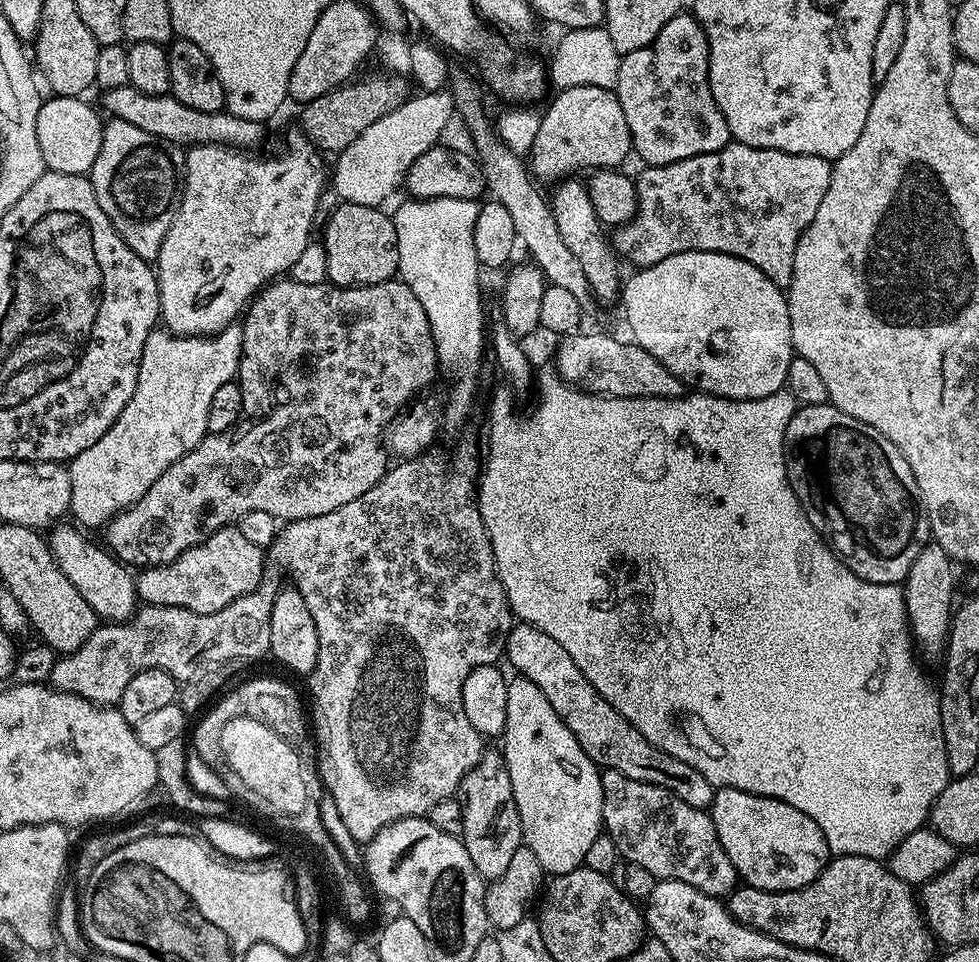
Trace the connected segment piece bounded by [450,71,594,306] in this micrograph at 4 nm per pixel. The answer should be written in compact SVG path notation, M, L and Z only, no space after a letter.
M453 71L450 76L450 91L458 101L459 119L461 116L472 131L472 140L476 143L474 152L478 157L481 174L484 176L484 187L490 193L491 199L506 206L506 211L510 213L510 219L514 222L517 241L532 255L529 256L531 263L540 267L548 284L563 286L567 292L574 294L574 298L578 298L580 304L591 305L590 302L593 303L594 297L586 282L586 273L582 271L582 262L578 262L578 258L574 258L573 252L570 251L570 246L562 242L562 234L558 234L558 222L552 213L551 203L535 188L537 185L525 161L500 143L499 139L494 138L490 131L490 120L488 124L471 78Z

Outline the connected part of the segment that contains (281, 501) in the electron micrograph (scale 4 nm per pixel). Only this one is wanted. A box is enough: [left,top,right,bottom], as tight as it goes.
[107,278,438,570]

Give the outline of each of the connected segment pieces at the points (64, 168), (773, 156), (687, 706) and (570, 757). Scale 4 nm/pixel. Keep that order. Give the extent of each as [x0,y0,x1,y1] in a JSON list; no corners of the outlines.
[[38,95,105,176],[611,142,833,290],[478,370,950,861],[502,676,604,876]]

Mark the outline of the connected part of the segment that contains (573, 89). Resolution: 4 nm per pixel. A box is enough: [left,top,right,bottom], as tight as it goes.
[526,86,633,182]

